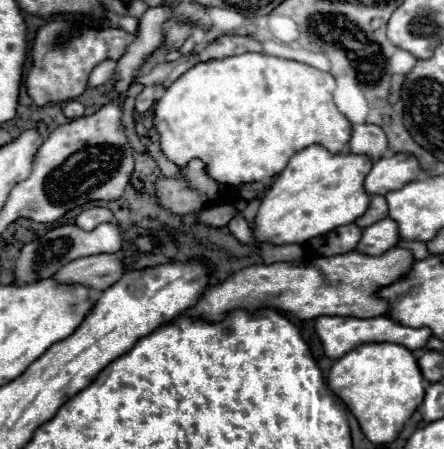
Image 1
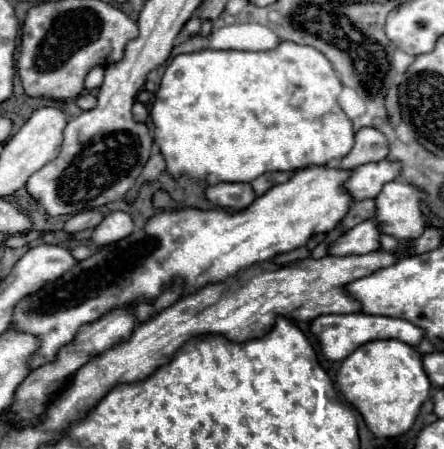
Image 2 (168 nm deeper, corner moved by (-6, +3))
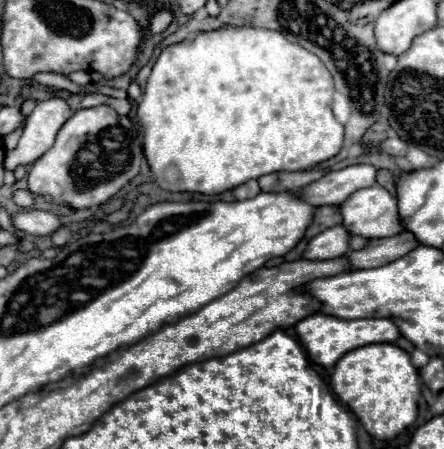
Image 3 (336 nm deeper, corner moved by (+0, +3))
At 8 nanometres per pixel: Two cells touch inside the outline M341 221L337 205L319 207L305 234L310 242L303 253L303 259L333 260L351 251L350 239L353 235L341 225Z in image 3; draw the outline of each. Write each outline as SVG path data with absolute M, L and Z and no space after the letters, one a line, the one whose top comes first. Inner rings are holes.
M327 205L319 207L313 215L313 222L306 231L305 238L311 239L313 236L324 232L325 229L341 224L341 213L337 205Z
M341 224L325 229L313 236L303 253L307 260L333 260L345 256L350 249L350 239L353 235Z

